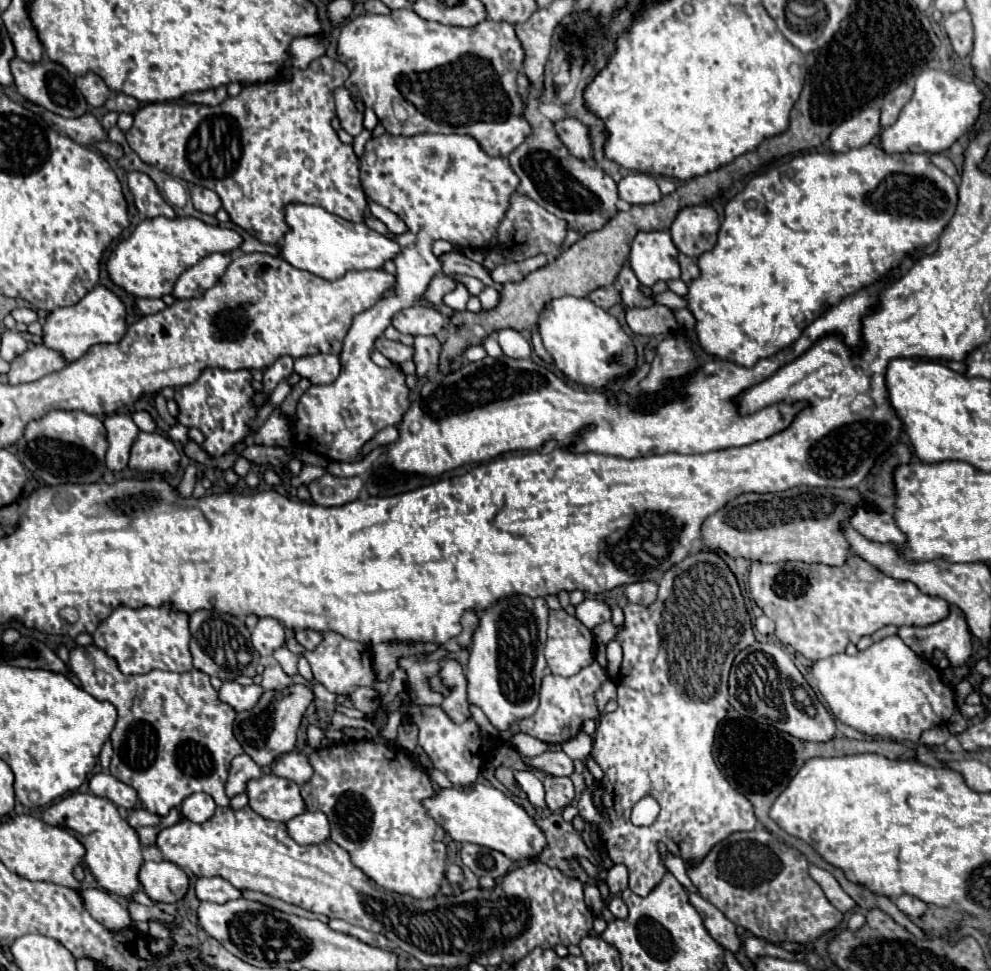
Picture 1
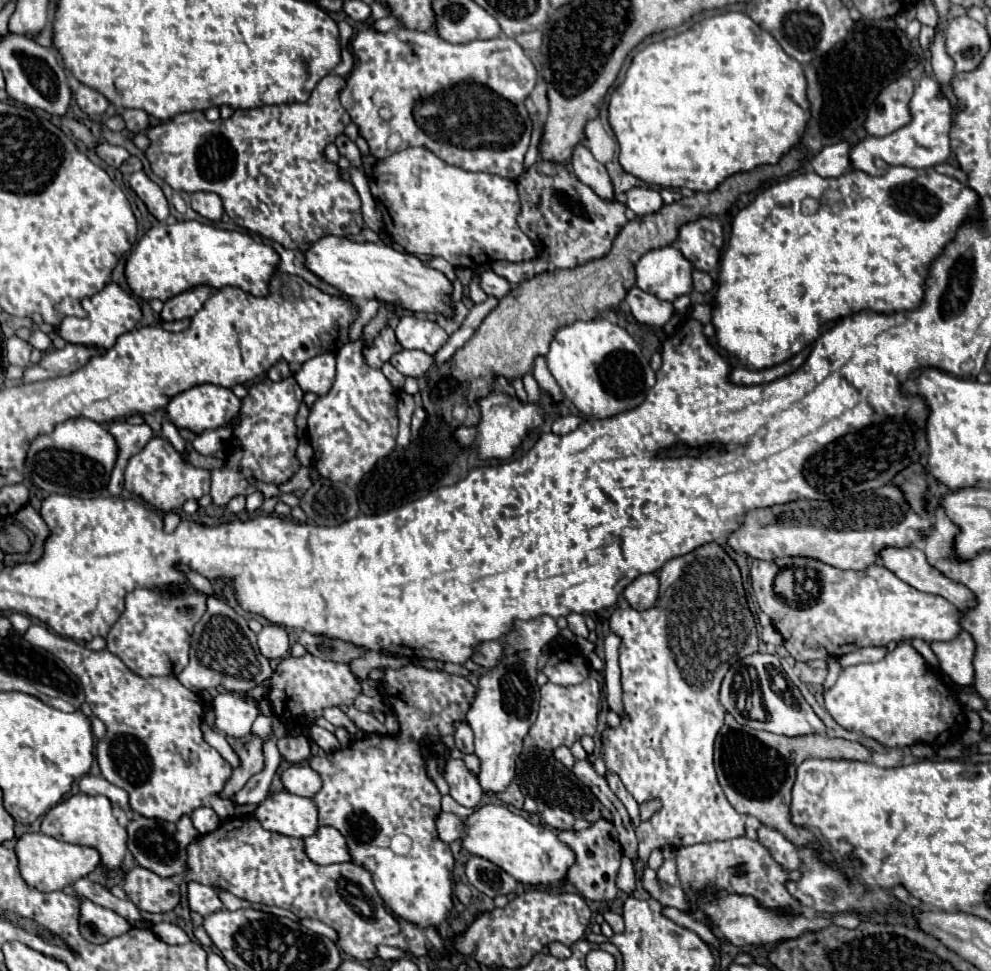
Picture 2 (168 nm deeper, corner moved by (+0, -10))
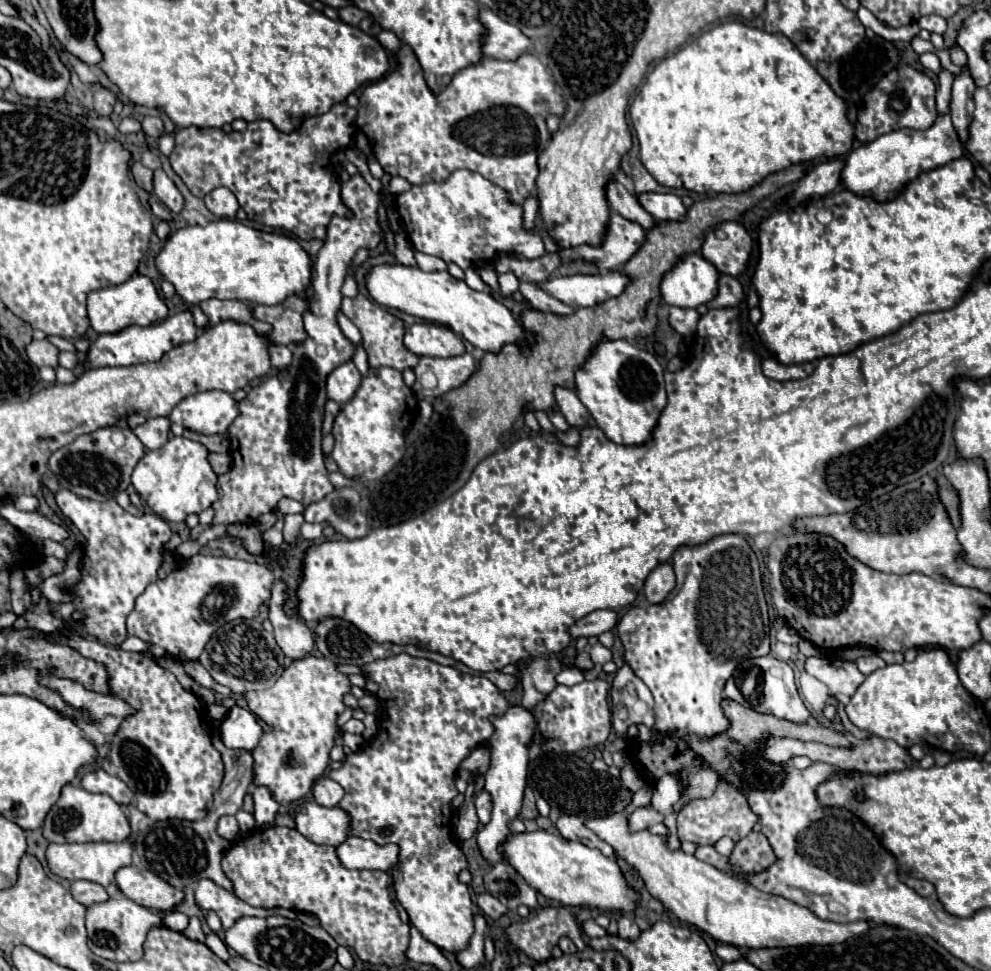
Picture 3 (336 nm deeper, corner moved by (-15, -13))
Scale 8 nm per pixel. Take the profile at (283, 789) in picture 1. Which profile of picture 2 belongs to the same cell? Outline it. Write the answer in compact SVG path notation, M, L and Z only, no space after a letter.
M289 791L271 793L255 811L257 821L287 837L309 837L317 831L317 807L311 799L293 795Z

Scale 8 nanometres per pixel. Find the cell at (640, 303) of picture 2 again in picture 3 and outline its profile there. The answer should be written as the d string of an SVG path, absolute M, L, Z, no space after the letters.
M670 308L670 324L672 328L682 334L682 336L690 336L696 332L696 324L700 320L698 310L688 310L688 308Z

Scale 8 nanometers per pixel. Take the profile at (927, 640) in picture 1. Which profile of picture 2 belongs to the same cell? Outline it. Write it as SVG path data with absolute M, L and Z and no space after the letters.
M961 631L951 641L935 641L931 643L933 653L939 659L941 671L951 677L957 685L971 685L973 683L973 655L975 655L975 643L973 637L967 631Z

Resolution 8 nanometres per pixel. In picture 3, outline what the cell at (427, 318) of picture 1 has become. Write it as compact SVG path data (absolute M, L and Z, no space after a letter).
M432 322L412 324L404 334L404 346L416 356L450 358L466 352L460 336L456 336L448 326Z

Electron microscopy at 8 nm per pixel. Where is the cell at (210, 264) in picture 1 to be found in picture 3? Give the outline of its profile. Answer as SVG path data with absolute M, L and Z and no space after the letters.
M180 312L170 316L152 326L128 326L120 330L120 334L100 334L96 342L90 346L86 368L100 368L100 366L132 366L136 362L158 362L168 350L192 342L198 334L196 324L192 322L190 312Z

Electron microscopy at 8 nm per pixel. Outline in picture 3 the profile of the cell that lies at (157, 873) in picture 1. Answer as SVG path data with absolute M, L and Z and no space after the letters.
M136 866L120 868L116 872L116 884L126 898L158 912L168 912L184 900L182 890L170 886L148 870L138 870Z

